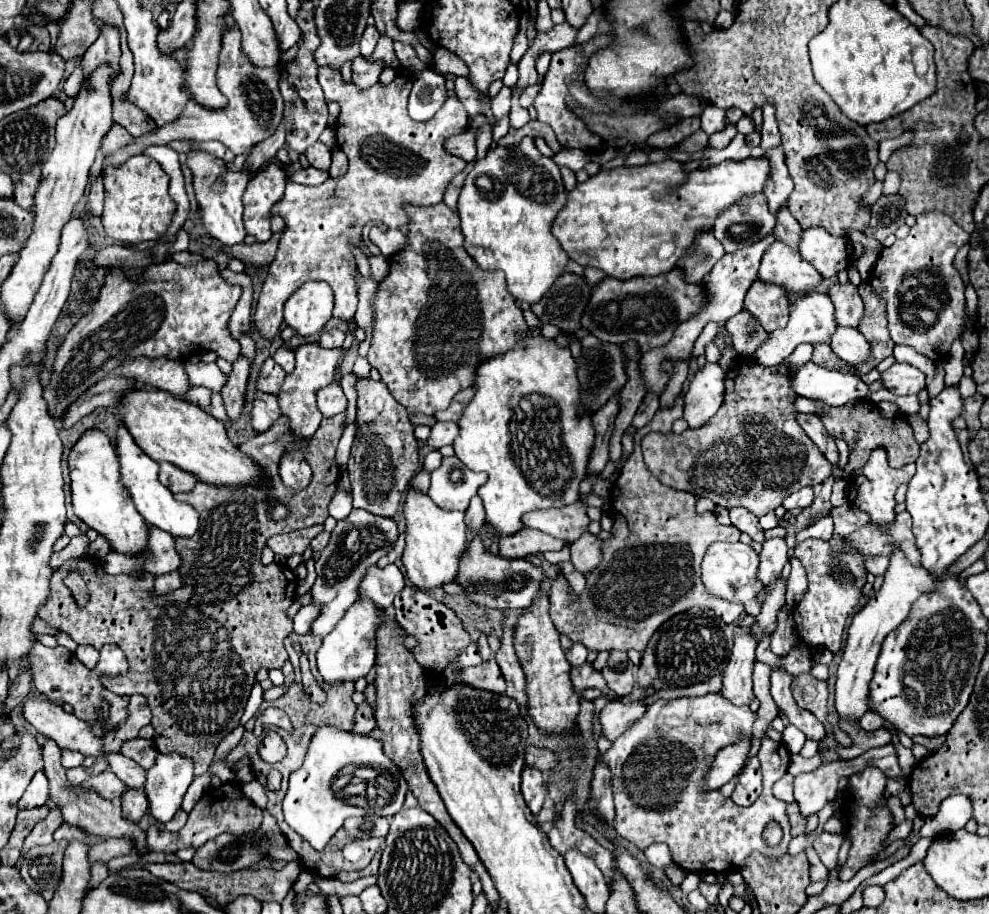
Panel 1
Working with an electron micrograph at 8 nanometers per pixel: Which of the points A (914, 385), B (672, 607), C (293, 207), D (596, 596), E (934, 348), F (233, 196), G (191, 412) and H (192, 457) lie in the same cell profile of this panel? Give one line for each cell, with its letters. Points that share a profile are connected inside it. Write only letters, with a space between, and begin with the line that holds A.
A
B D
C
E
F
G H

